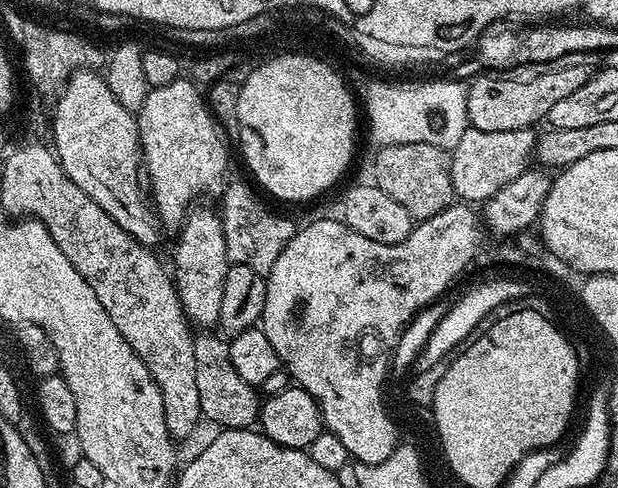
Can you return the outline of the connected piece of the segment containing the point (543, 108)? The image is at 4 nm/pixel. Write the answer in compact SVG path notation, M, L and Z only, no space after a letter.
M575 60L572 66L563 66L567 64L551 64L545 62L538 62L537 64L529 64L528 66L518 66L512 70L501 70L498 72L482 72L470 79L467 87L467 121L470 129L480 130L481 132L513 132L514 130L530 130L538 127L538 122L542 123L547 117L549 108L553 108L553 104L558 104L565 96L570 96L572 92L577 92L577 88L581 88L581 84L585 84L585 80L589 80L593 73L593 66L589 63L583 62L587 60Z

